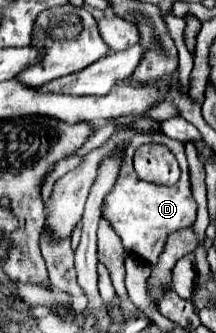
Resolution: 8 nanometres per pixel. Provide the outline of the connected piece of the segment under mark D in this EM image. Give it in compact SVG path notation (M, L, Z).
M162 132L150 134L150 142L166 144L174 154L180 164L182 176L174 186L160 186L160 184L150 184L144 182L136 176L132 168L132 152L142 144L142 134L136 134L132 142L128 144L124 152L124 162L120 168L120 176L112 188L112 192L106 196L102 204L102 216L110 220L114 232L120 236L124 250L128 254L138 254L142 260L146 260L150 266L158 264L158 256L162 254L162 248L168 240L168 236L180 228L188 228L196 220L196 200L190 190L190 180L188 180L188 164L186 164L186 154L184 154L184 144L180 140L168 138Z

